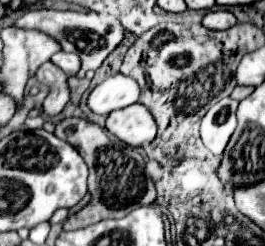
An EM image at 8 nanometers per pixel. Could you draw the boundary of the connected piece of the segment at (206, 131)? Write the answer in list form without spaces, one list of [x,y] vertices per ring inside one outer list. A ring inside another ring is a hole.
[[[222,98],[216,104],[212,104],[202,118],[202,126],[200,126],[202,142],[216,156],[222,156],[236,128],[236,106],[238,106],[236,100]]]

